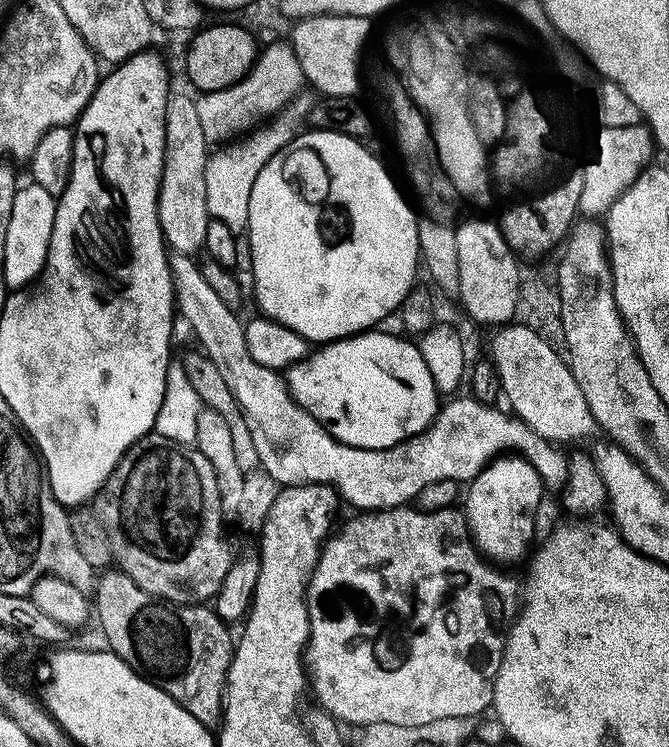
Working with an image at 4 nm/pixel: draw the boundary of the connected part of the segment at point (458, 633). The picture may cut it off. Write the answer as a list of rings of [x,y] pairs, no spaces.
[[[416,506],[386,508],[379,512],[365,511],[345,526],[344,532],[337,531],[325,543],[320,560],[312,571],[305,600],[308,604],[308,647],[304,650],[306,676],[310,688],[316,691],[316,700],[321,709],[329,712],[341,725],[363,726],[376,722],[392,722],[399,726],[416,727],[438,718],[457,716],[479,717],[493,707],[492,695],[496,685],[496,675],[504,660],[504,620],[516,612],[516,595],[520,588],[511,576],[511,571],[501,571],[495,563],[489,562],[478,551],[476,541],[470,531],[467,515],[455,507],[441,512],[424,512]]]

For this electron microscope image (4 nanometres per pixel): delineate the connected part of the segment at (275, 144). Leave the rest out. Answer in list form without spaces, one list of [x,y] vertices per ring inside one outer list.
[[[302,90],[263,126],[217,147],[209,155],[206,162],[206,206],[211,219],[230,226],[230,230],[234,233],[247,233],[250,218],[250,190],[254,190],[254,181],[258,179],[258,174],[262,174],[262,166],[266,166],[266,162],[270,162],[274,154],[278,154],[291,140],[301,135],[302,127],[314,103],[314,96],[311,95],[313,96],[311,91]]]

